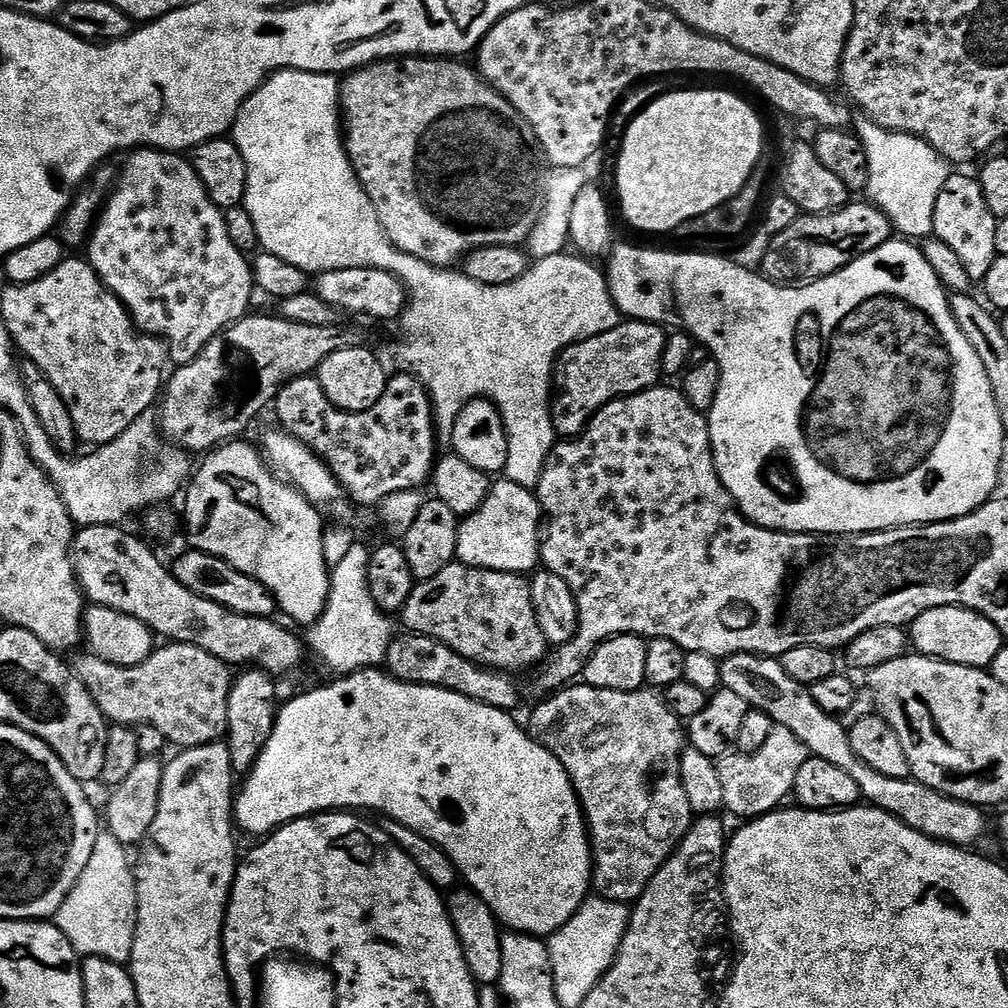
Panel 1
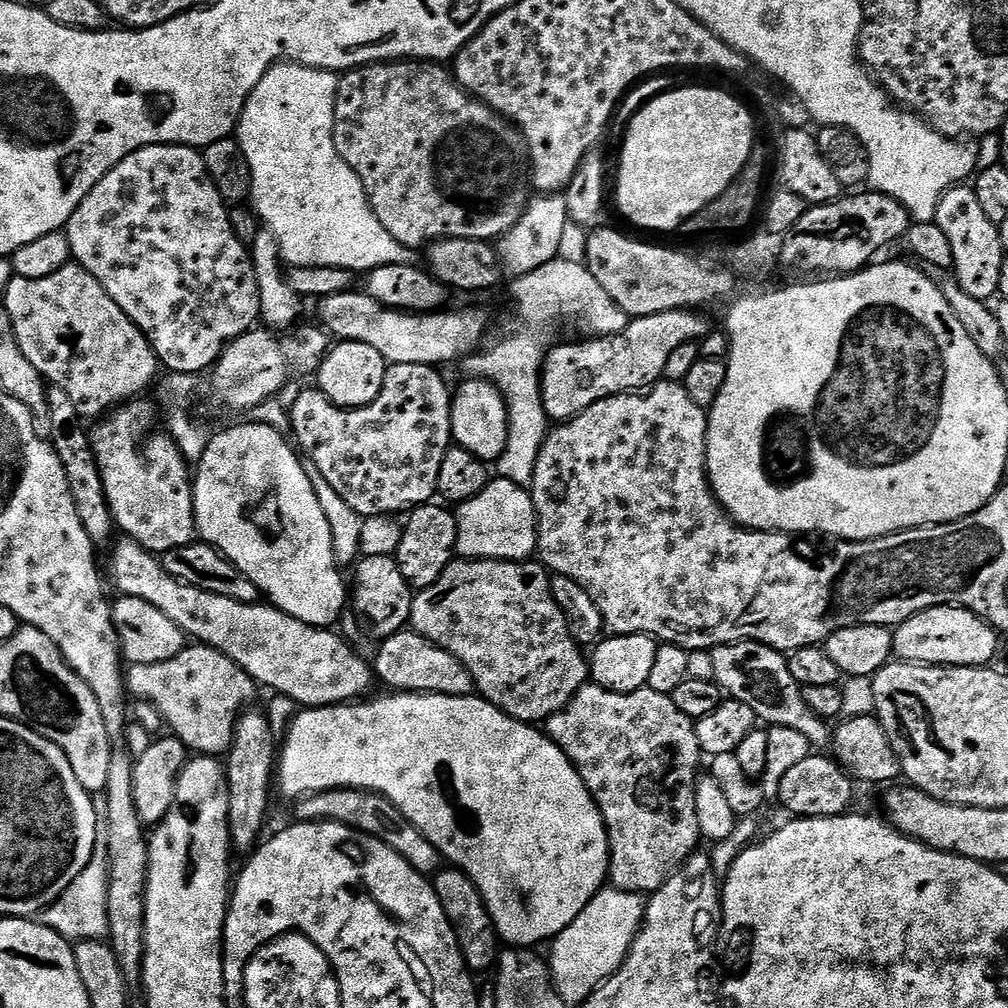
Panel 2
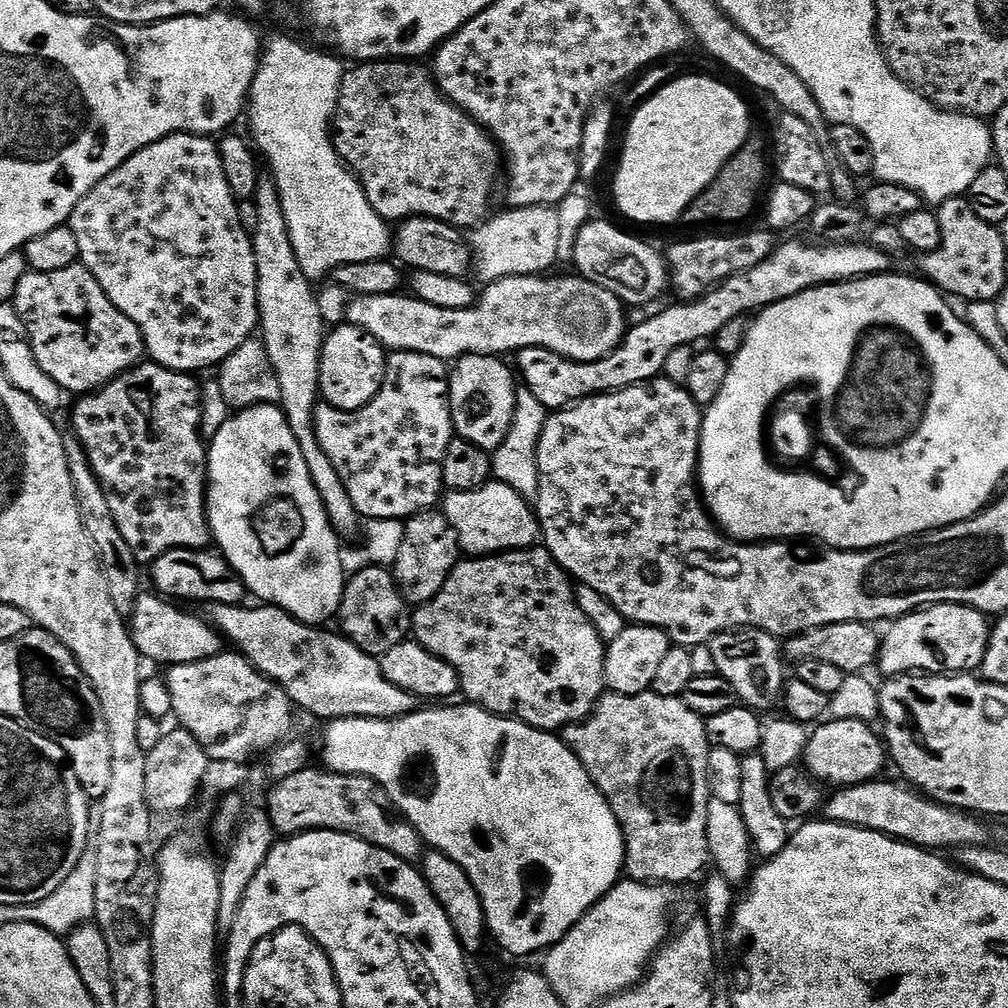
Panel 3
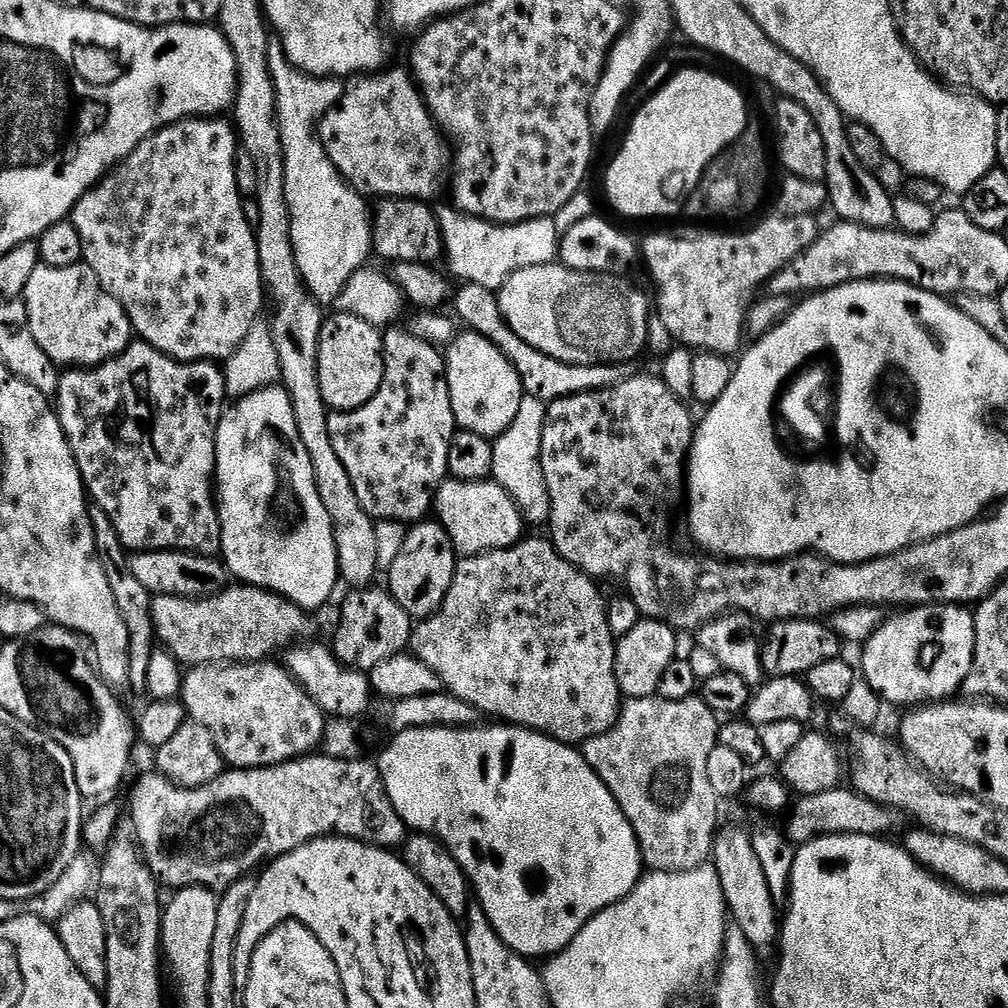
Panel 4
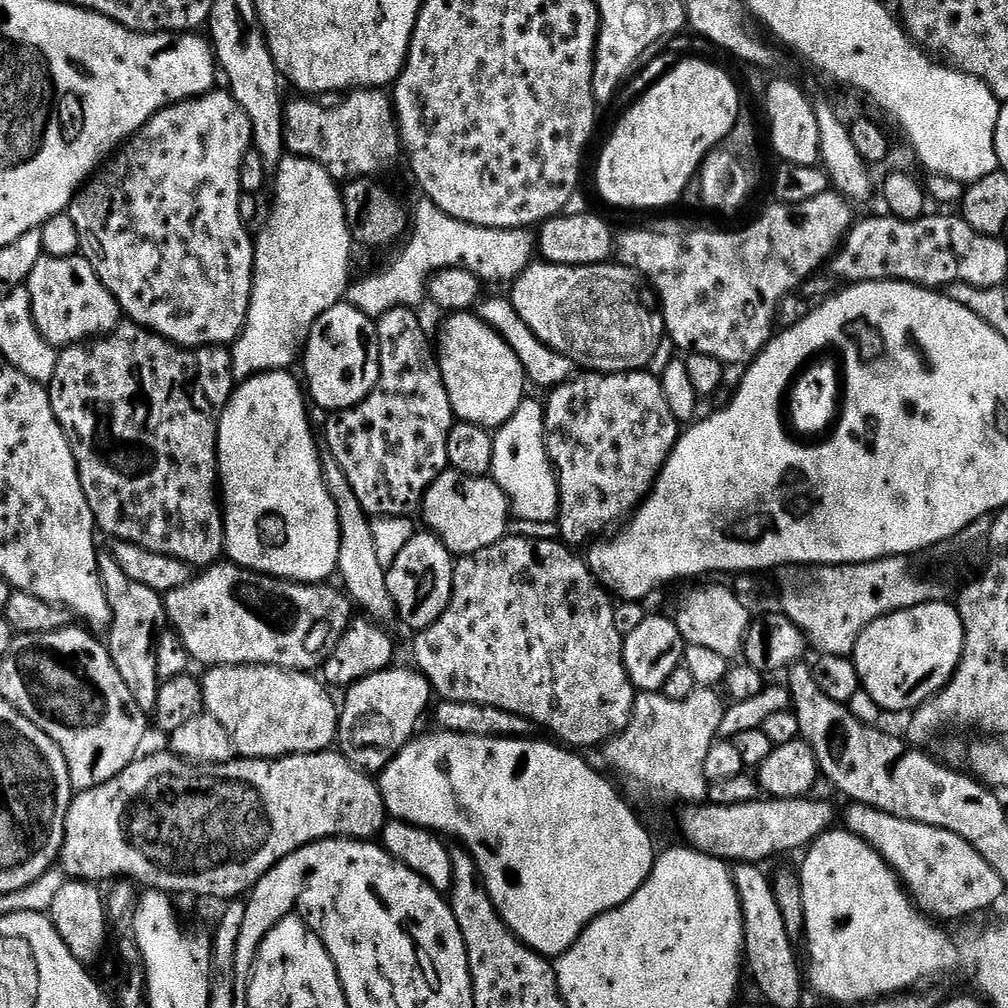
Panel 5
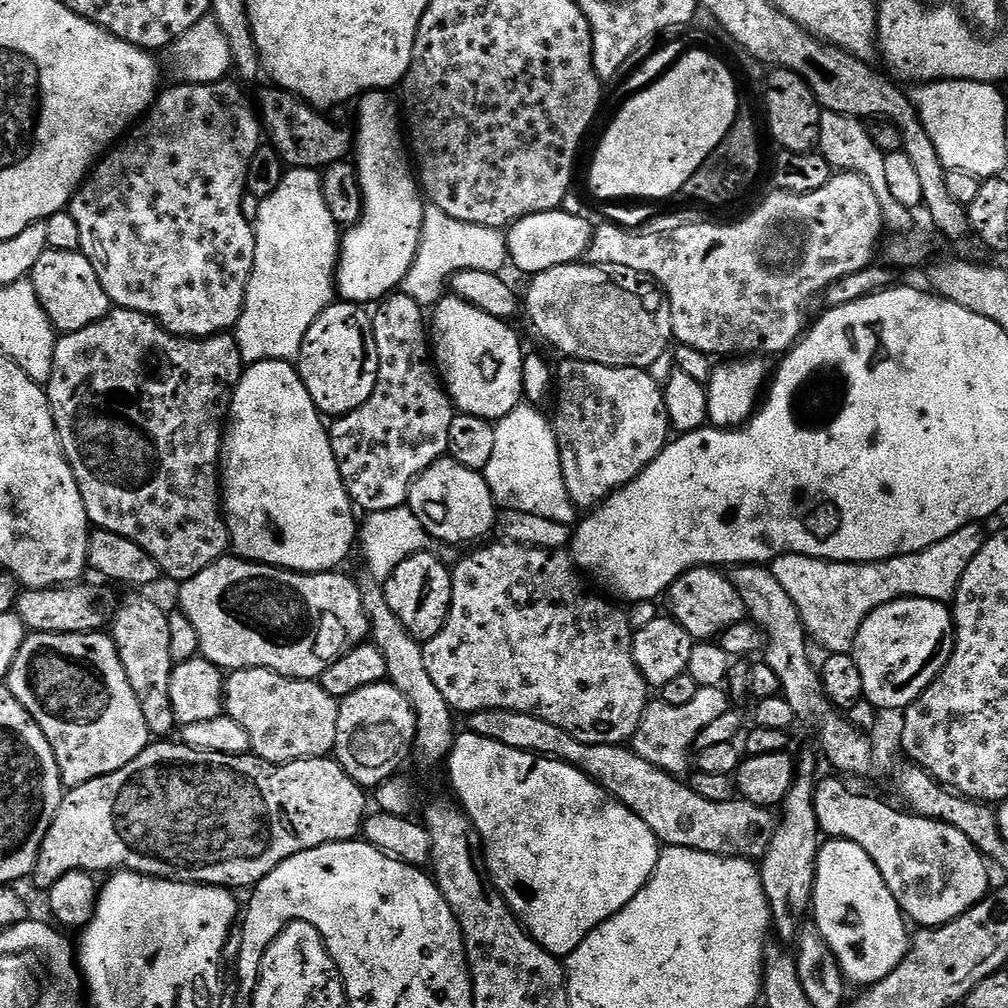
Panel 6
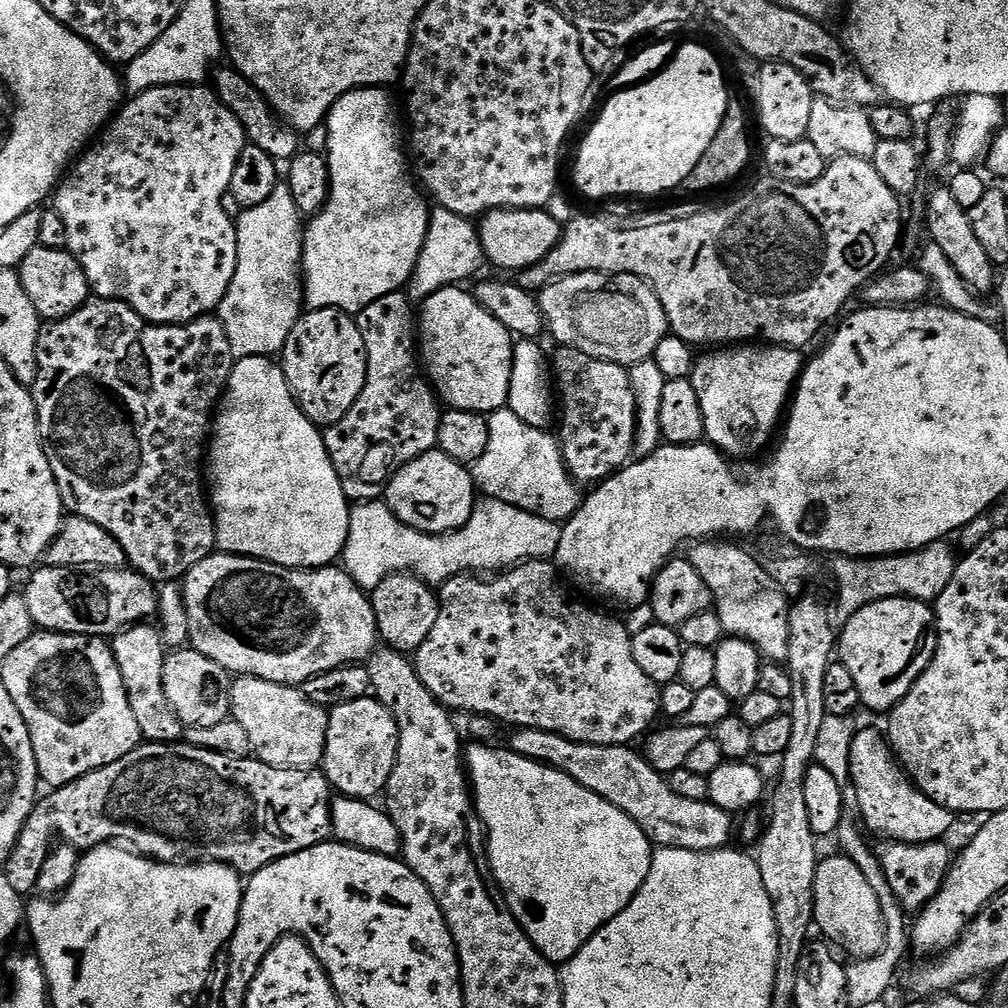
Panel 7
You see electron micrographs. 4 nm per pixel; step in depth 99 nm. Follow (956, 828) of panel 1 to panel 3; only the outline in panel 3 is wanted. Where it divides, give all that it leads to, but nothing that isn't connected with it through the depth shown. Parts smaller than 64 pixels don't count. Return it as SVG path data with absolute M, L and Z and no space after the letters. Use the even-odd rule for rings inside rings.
M733 630L720 632L713 640L709 640L706 646L710 654L714 654L714 666L718 675L726 678L730 686L734 686L737 701L743 707L760 714L778 708L784 699L786 675L784 676L782 648L777 637L768 632Z

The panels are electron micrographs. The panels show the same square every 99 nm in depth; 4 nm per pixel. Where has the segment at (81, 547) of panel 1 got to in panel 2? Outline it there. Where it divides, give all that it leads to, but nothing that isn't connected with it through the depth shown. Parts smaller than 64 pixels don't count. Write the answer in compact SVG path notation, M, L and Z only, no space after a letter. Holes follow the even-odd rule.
M120 538L115 541L116 549L112 552L112 580L116 583L117 593L120 596L133 596L134 598L140 598L142 602L148 602L150 606L156 606L158 610L162 612L170 620L174 622L174 626L178 626L184 631L185 637L191 638L193 641L202 643L208 648L218 650L222 654L226 654L226 658L230 658L235 662L243 672L251 679L255 680L257 685L263 686L264 684L268 688L273 688L276 692L281 692L288 700L293 700L294 703L300 704L296 706L303 706L304 708L329 708L335 704L346 704L349 702L359 701L361 698L367 697L368 692L372 688L372 680L374 684L374 668L371 663L368 664L354 652L340 637L335 636L332 632L323 632L320 628L315 628L312 624L307 624L304 620L299 620L299 615L293 614L291 611L283 608L273 606L268 602L257 602L254 604L243 604L238 602L234 598L226 598L225 596L219 596L218 594L210 594L206 590L198 590L194 586L189 584L183 584L175 580L170 574L166 574L163 563L153 553L147 552L142 546L138 546L138 542L127 538Z

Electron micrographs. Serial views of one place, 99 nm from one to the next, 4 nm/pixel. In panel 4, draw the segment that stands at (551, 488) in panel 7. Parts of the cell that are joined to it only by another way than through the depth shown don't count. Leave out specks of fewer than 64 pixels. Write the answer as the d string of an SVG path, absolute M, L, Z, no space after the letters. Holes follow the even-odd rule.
M525 395L516 415L516 422L494 440L494 466L491 479L502 485L506 494L516 503L525 525L547 525L550 514L550 494L546 490L546 478L542 474L540 451L542 450L542 430L548 409L545 401Z

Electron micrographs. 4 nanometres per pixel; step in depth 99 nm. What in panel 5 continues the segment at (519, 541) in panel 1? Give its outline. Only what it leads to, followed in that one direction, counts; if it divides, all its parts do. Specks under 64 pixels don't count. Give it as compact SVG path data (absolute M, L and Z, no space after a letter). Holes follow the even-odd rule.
M446 470L424 491L422 517L427 531L436 535L452 552L453 557L463 558L494 542L504 539L510 532L510 509L507 494L483 476L467 476Z

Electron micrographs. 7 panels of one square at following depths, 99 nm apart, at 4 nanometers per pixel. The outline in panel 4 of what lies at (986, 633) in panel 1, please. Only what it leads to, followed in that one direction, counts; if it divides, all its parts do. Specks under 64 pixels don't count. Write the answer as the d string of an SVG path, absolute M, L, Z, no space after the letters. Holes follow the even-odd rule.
M922 604L908 606L897 612L900 612L897 616L889 615L862 644L864 657L859 667L864 681L873 687L888 706L920 706L925 702L944 702L955 697L963 689L966 674L970 674L970 666L974 662L973 613L959 604Z

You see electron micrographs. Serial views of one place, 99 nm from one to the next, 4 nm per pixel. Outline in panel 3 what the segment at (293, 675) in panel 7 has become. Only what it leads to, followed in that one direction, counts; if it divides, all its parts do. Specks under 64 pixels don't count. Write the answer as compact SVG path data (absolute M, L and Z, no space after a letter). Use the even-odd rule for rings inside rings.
M141 594L130 617L130 631L134 646L145 661L171 666L189 664L219 656L222 651L222 636L207 619L187 612L187 607L159 594Z

